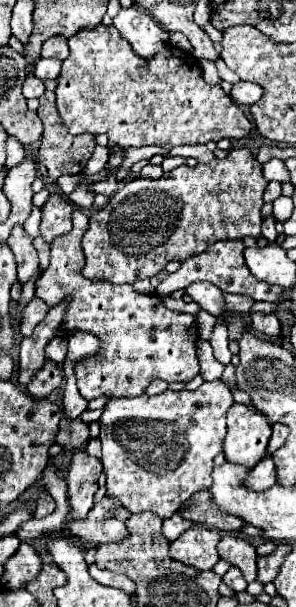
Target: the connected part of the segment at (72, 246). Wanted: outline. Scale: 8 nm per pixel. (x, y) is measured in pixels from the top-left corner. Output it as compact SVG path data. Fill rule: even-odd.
M74 210L72 224L74 228L66 236L58 236L58 240L54 240L50 266L42 272L42 280L36 284L36 296L48 306L72 296L72 304L68 306L66 318L62 322L62 332L70 334L84 330L100 338L98 352L78 362L76 380L80 394L86 400L100 396L134 398L144 394L150 380L154 378L166 382L190 382L198 374L198 334L194 316L168 310L160 296L140 294L130 284L116 286L110 282L92 282L80 276L84 264L80 240L88 228L88 216L80 210Z

